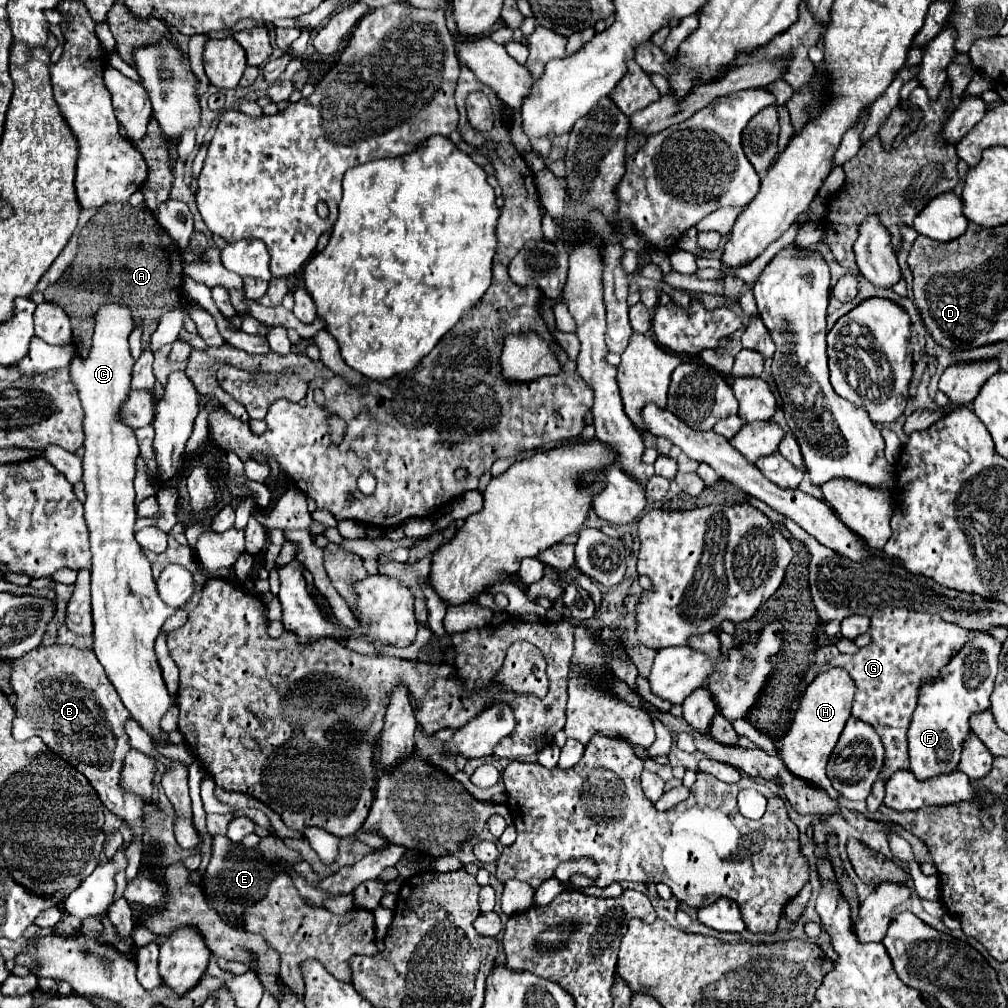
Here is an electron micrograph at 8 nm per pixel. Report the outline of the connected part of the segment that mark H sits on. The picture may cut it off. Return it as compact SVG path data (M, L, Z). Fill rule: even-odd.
M831 667L829 671L819 673L807 687L807 691L799 703L799 709L793 717L791 727L785 731L781 741L777 741L777 747L781 753L779 757L783 759L783 763L787 767L791 767L791 771L795 775L799 775L801 779L807 779L807 781L817 783L819 787L827 789L827 793L832 799L839 798L840 794L827 779L825 765L829 761L829 755L831 755L847 719L851 717L853 695L855 695L855 683L843 667Z

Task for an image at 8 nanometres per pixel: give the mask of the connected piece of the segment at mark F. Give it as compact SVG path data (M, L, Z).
M979 631L969 639L963 649L939 671L939 677L925 681L919 689L919 705L909 725L909 757L911 771L917 779L951 773L957 769L961 743L969 733L969 715L989 709L989 695L997 675L997 657L1001 651L999 639L991 633Z

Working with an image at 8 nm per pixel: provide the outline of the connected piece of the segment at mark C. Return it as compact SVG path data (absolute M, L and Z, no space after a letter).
M107 301L103 303L95 313L95 333L93 333L93 345L87 359L75 357L69 371L71 381L75 389L79 391L81 405L85 409L85 455L83 455L83 483L85 483L85 521L89 525L91 535L91 553L93 553L93 565L91 565L91 599L93 599L93 625L95 625L95 655L99 663L105 667L105 673L109 681L115 685L123 705L131 713L131 717L141 725L141 729L151 737L153 745L169 745L169 733L161 729L161 719L171 707L171 697L167 693L165 681L161 677L161 671L157 667L155 659L155 639L169 615L177 611L167 607L155 589L155 581L151 575L151 565L147 557L143 555L141 547L135 541L135 473L137 473L137 457L139 457L139 445L135 439L135 431L123 423L121 411L131 391L133 381L133 365L135 359L129 349L129 335L135 327L135 321L131 317L131 307L121 301Z

